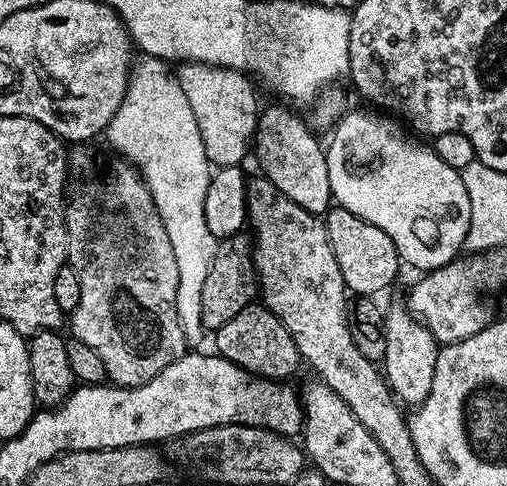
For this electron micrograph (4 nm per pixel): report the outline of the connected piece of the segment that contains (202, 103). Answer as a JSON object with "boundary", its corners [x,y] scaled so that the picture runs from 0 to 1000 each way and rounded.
{"boundary":[[[361,126],[345,156],[381,228],[412,335],[426,346],[479,335],[513,249],[509,202],[493,169],[495,158],[460,140],[377,126]]]}

